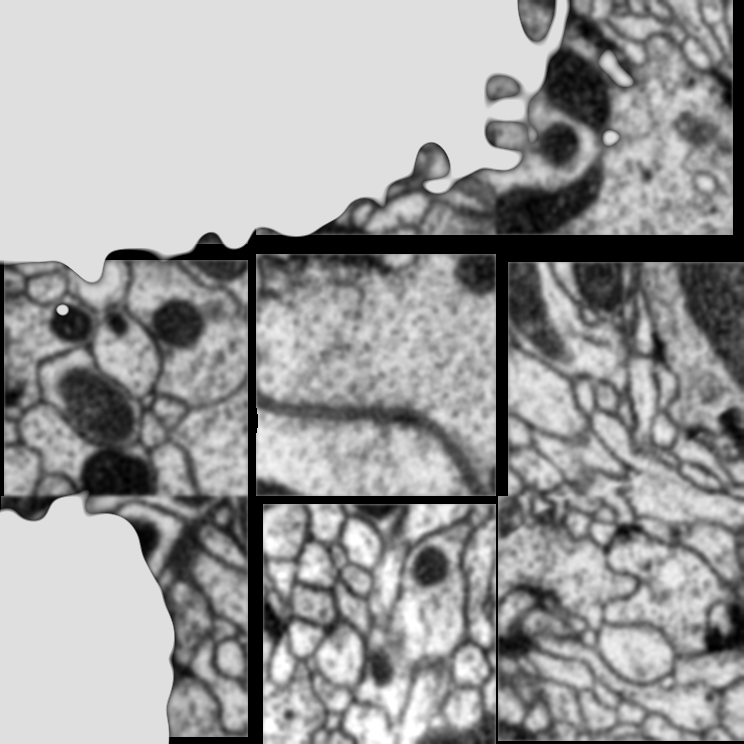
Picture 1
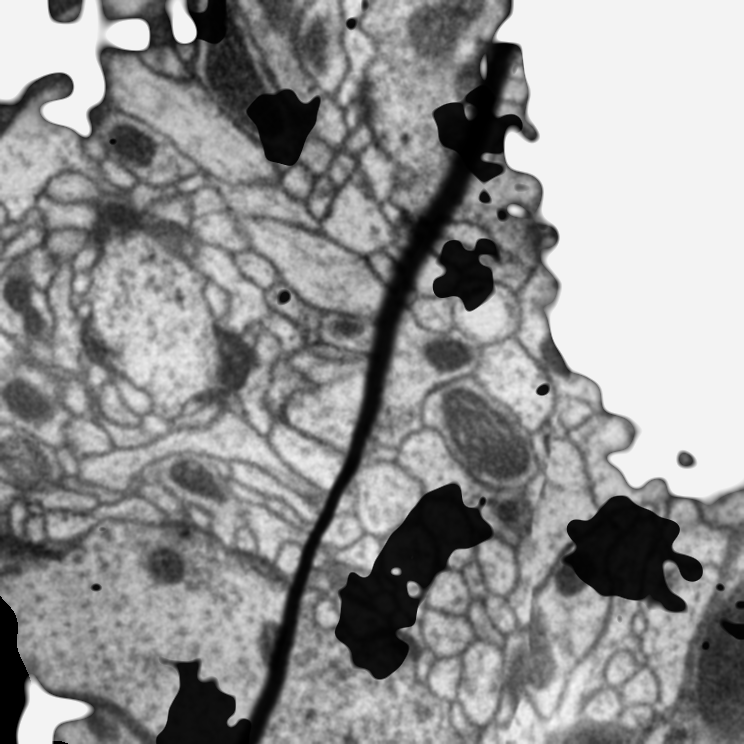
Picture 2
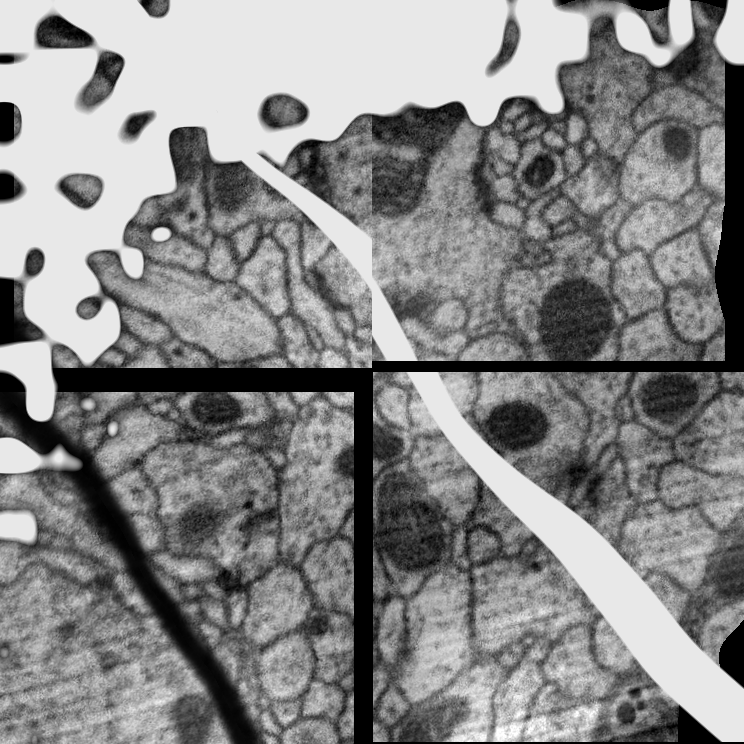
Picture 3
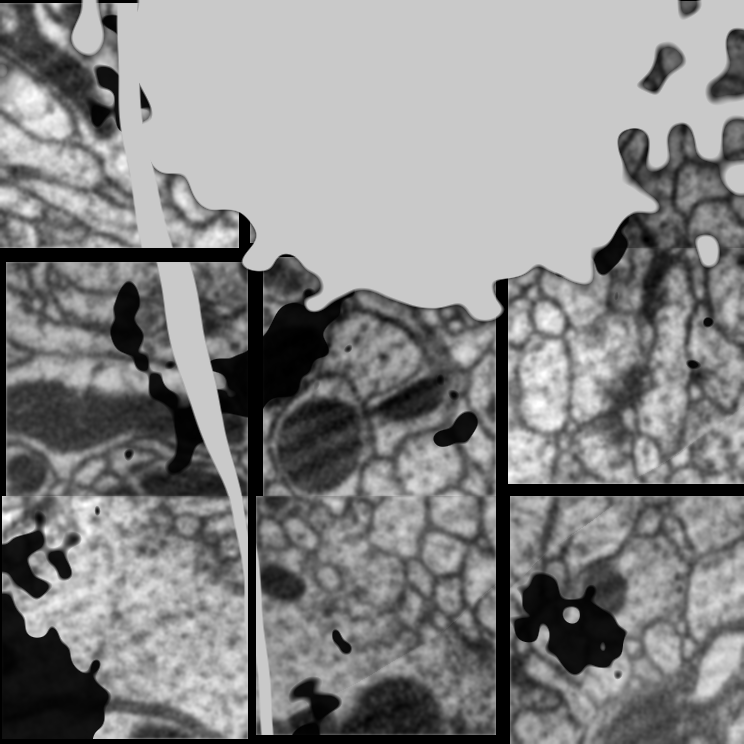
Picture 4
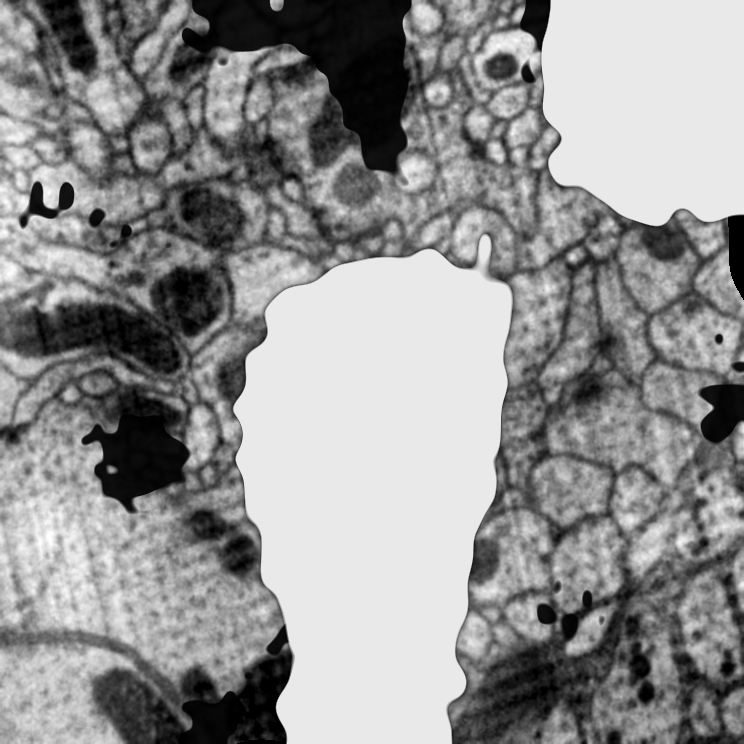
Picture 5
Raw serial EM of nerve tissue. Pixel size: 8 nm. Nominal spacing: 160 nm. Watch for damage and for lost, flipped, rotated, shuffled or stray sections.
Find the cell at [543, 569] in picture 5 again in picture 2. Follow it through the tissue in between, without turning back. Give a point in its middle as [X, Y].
[553, 630]

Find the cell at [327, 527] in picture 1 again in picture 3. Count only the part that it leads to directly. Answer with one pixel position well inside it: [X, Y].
[332, 635]

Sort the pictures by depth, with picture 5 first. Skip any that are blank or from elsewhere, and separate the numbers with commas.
5, 4, 3, 2, 1

